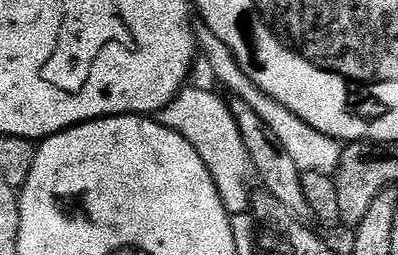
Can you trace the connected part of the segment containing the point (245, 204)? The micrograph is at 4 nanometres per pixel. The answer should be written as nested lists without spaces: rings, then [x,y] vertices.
[[[186,85],[184,90],[180,90],[171,104],[157,113],[156,121],[171,128],[171,132],[179,132],[179,136],[183,136],[183,140],[187,140],[187,144],[199,152],[199,160],[207,164],[229,215],[250,213],[255,197],[255,175],[251,156],[247,156],[247,144],[243,144],[243,136],[239,136],[239,124],[235,124],[235,116],[226,99],[221,99],[213,90],[193,85]]]

